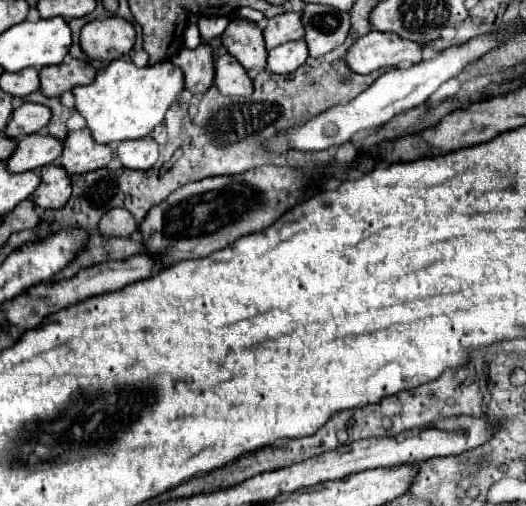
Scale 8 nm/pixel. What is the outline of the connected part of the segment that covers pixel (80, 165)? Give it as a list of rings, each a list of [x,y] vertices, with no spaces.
[[[88,129],[68,131],[62,145],[64,151],[58,163],[66,169],[68,175],[82,175],[90,173],[92,169],[102,169],[104,163],[112,157],[110,147],[94,143]]]

